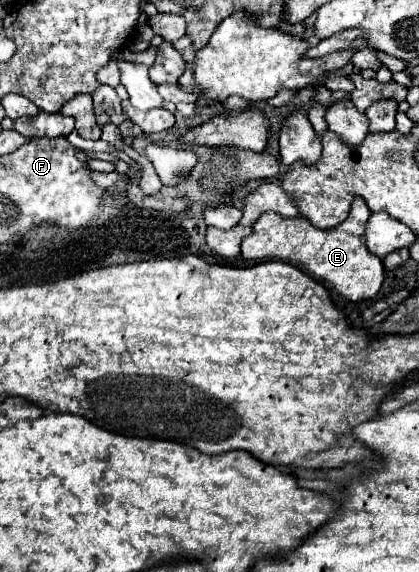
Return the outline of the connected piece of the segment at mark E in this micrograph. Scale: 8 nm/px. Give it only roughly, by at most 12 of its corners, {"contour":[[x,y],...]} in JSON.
{"contour":[[369,207],[335,229],[263,213],[243,239],[349,301],[373,299],[383,263],[365,245]]}

